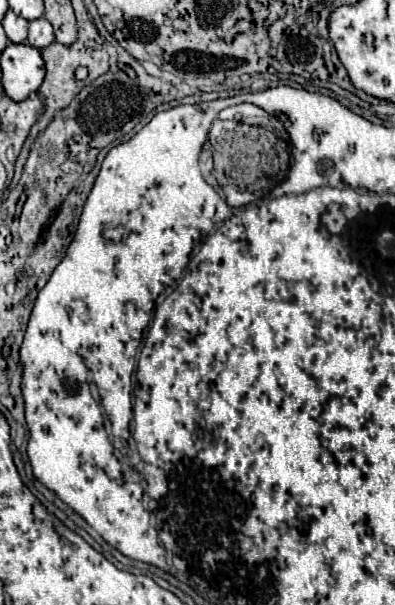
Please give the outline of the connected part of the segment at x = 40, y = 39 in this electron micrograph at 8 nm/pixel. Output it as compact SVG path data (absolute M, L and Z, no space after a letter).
M38 18L30 22L28 30L28 44L42 50L54 42L54 30L46 18Z

